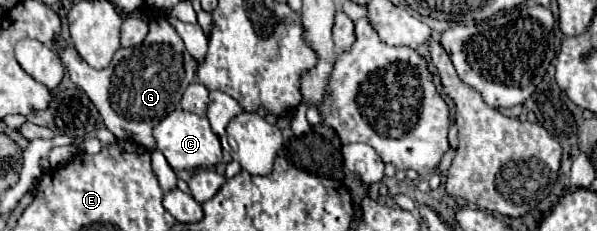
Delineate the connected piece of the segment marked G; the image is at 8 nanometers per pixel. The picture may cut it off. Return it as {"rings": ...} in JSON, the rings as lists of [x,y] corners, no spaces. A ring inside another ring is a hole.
{"rings":[[[153,19],[149,23],[149,35],[145,37],[145,45],[141,43],[141,47],[137,45],[129,49],[119,49],[113,55],[111,65],[101,71],[89,67],[79,57],[79,53],[69,43],[65,43],[61,35],[55,37],[53,49],[57,51],[71,81],[89,95],[89,99],[101,113],[105,127],[117,139],[133,139],[149,151],[157,149],[151,133],[153,127],[179,107],[181,95],[187,85],[193,83],[197,69],[193,57],[185,51],[181,37],[165,19]]]}

